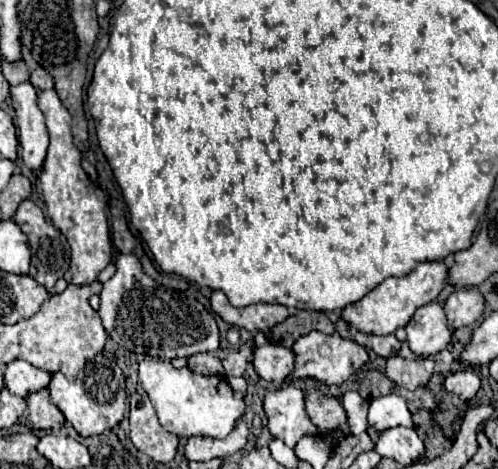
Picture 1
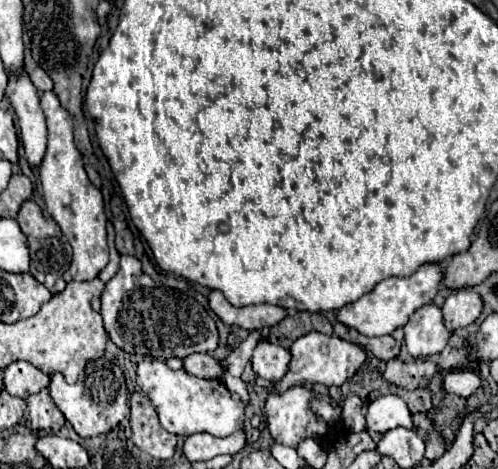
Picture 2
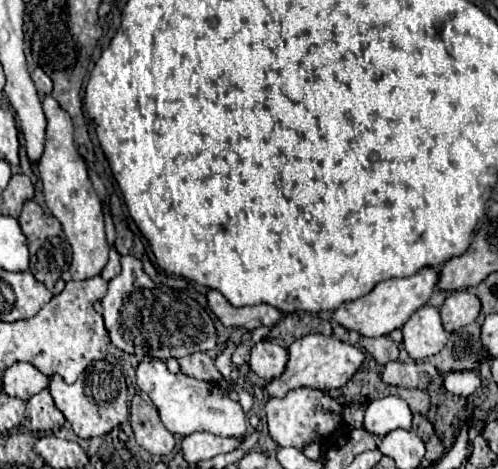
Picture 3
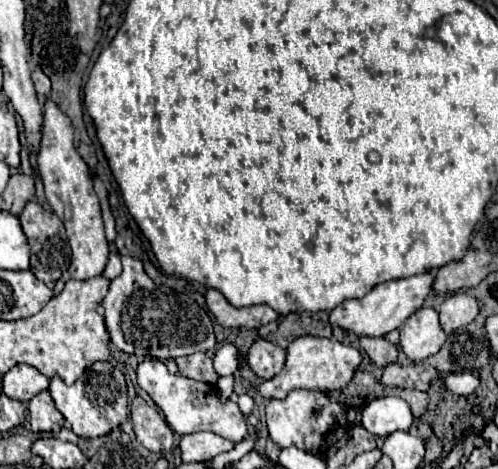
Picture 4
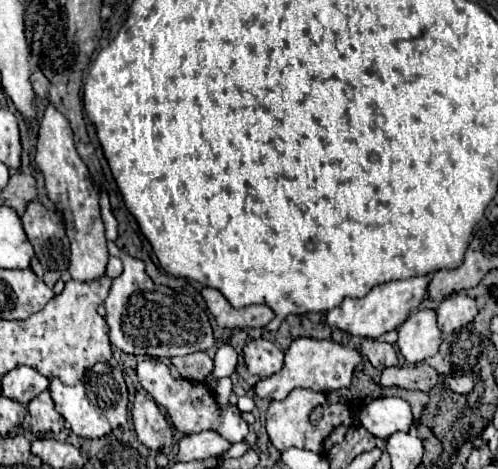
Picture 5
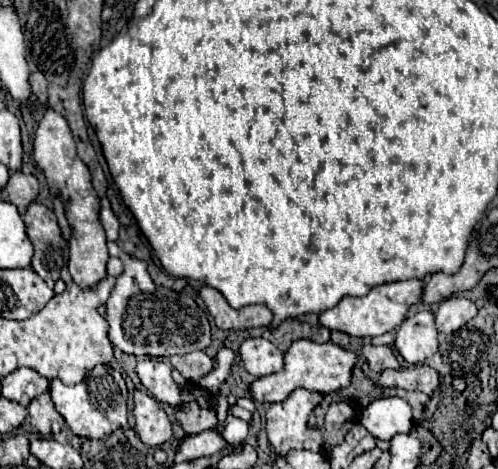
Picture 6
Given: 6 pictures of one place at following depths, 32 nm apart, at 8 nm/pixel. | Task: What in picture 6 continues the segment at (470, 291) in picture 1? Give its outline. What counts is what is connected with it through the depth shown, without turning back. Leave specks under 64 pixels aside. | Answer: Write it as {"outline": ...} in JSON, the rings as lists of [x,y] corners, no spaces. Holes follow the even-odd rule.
{"outline":[[[456,294],[456,296],[442,300],[436,310],[438,332],[442,332],[442,334],[456,332],[464,324],[468,324],[468,320],[472,320],[476,316],[476,312],[478,312],[476,304],[464,296]]]}

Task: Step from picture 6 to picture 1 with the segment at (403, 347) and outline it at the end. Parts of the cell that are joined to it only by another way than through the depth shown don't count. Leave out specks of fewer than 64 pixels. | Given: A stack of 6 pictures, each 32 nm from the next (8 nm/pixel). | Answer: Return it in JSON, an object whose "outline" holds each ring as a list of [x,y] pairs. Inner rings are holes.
{"outline":[[[430,302],[416,310],[406,326],[410,350],[416,356],[432,356],[444,350],[452,338],[452,328],[448,326],[444,306]]]}

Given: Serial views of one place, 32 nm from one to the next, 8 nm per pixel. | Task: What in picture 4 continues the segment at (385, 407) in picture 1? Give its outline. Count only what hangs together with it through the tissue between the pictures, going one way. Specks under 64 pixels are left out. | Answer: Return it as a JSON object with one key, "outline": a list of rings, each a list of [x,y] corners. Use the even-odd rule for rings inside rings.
{"outline":[[[386,396],[370,402],[362,412],[362,426],[380,438],[396,430],[408,430],[412,426],[412,412],[406,400]]]}

